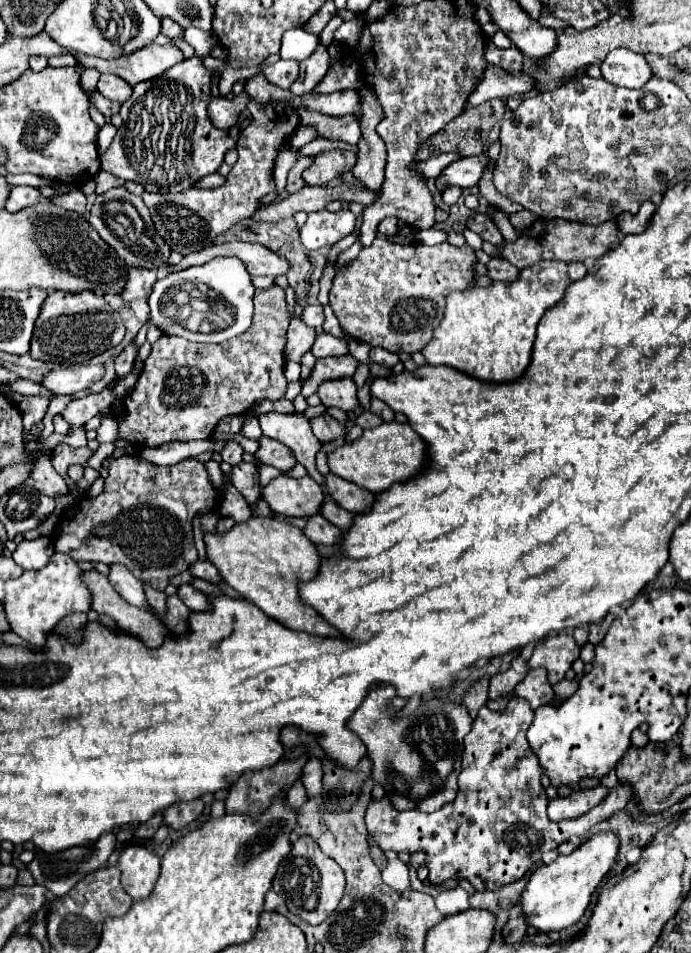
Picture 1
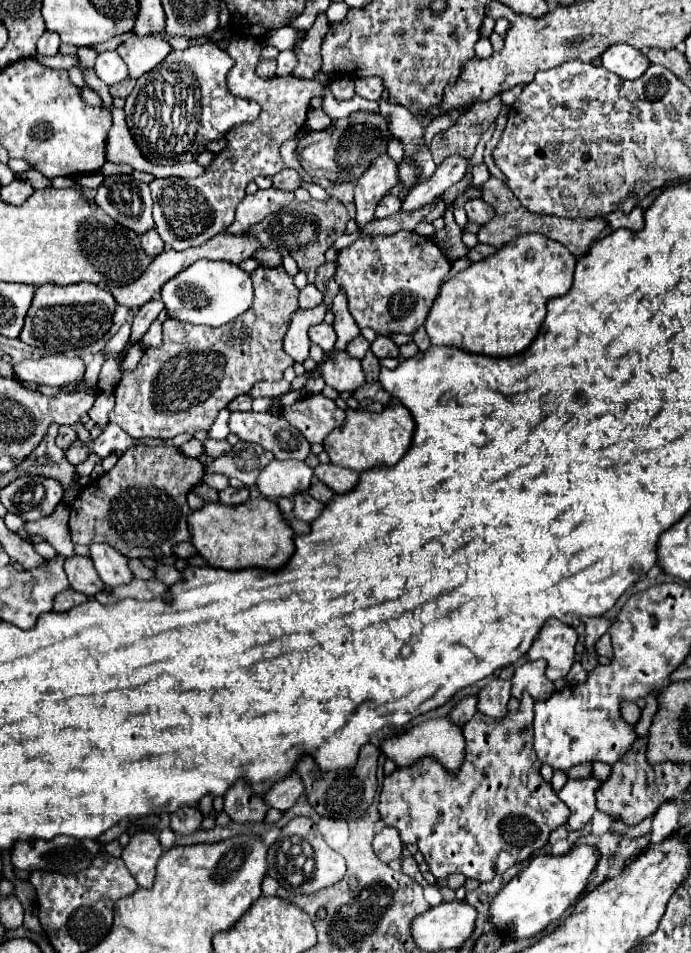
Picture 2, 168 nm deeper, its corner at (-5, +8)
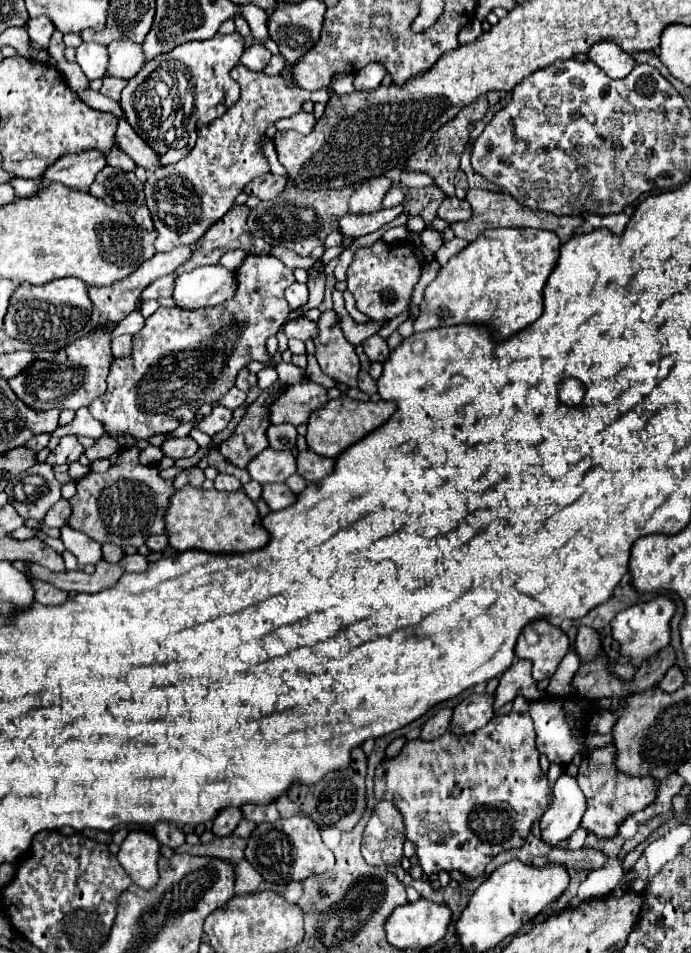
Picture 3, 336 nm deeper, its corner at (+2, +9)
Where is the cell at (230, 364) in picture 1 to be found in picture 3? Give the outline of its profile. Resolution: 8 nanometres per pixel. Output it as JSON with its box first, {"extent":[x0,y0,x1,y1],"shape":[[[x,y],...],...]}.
{"extent":[89,255,295,439],"shape":[[[247,255],[235,273],[235,279],[235,295],[219,307],[203,307],[193,311],[185,311],[181,307],[159,307],[147,319],[145,327],[133,335],[131,355],[111,363],[107,391],[89,405],[91,415],[105,425],[105,431],[111,437],[131,435],[135,439],[149,439],[151,435],[173,431],[181,423],[193,421],[201,405],[215,403],[223,397],[235,385],[237,371],[249,361],[271,361],[265,351],[265,341],[275,335],[289,317],[289,305],[283,293],[295,281],[293,271],[273,255]]]}

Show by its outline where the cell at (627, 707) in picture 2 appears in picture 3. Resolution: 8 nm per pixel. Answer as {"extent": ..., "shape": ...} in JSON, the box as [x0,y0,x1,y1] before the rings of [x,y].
{"extent":[575,627,601,661],"shape":[[[579,627],[577,639],[575,639],[575,651],[581,655],[581,661],[591,659],[591,653],[597,655],[597,647],[601,647],[601,639],[599,633],[593,627]]]}

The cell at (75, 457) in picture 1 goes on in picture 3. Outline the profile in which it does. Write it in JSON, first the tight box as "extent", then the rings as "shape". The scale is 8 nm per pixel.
{"extent":[23,433,51,451],"shape":[[[41,433],[41,435],[33,437],[33,439],[29,439],[23,447],[25,447],[25,449],[31,449],[31,451],[41,451],[41,449],[45,449],[45,447],[47,447],[49,437],[51,437],[49,433]]]}

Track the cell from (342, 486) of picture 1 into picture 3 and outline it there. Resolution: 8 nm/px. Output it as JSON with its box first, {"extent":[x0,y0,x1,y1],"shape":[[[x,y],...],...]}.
{"extent":[297,449,333,483],"shape":[[[311,449],[297,453],[297,473],[309,483],[317,483],[321,477],[329,475],[333,471],[333,465],[333,459],[317,455]]]}

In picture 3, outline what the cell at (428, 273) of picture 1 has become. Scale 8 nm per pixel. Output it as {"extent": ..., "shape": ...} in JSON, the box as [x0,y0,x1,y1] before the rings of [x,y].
{"extent":[347,241,421,319],"shape":[[[377,241],[371,247],[363,247],[355,253],[353,263],[347,269],[347,289],[357,301],[357,309],[369,319],[393,319],[403,313],[411,301],[415,283],[421,277],[421,261],[415,257],[415,247],[407,241],[399,243],[381,243]]]}

